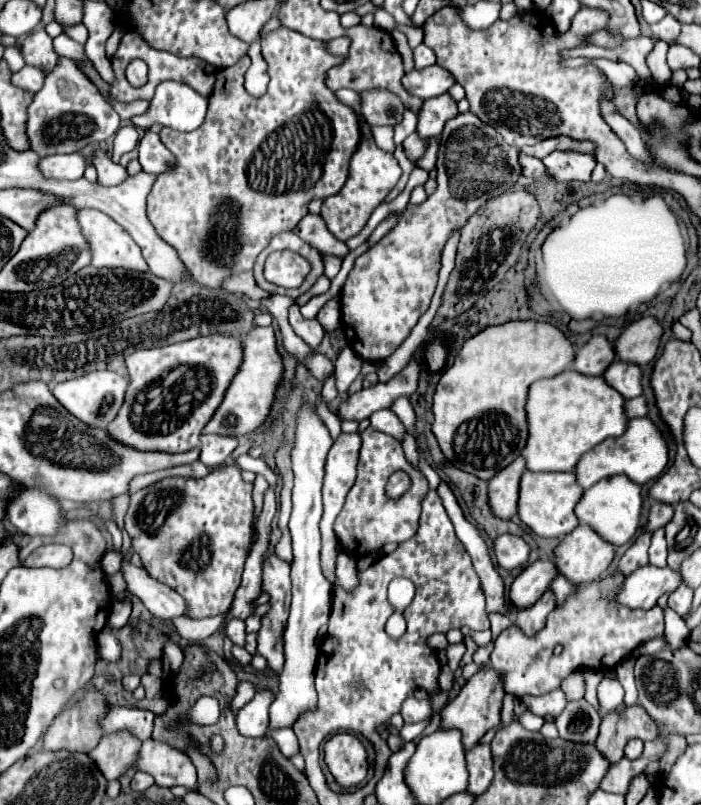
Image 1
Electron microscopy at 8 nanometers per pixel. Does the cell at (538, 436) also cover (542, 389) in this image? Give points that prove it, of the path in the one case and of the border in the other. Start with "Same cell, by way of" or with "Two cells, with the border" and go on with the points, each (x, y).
Same cell, by way of (537, 413)

